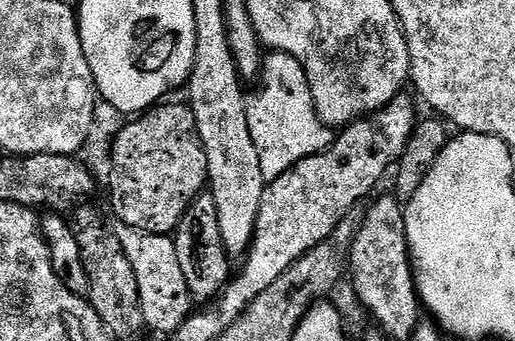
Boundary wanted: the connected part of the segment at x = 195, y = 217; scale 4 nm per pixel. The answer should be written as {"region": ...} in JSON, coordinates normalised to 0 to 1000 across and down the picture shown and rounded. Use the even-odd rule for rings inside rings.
{"region":[[[406,560],[390,566],[375,587],[371,607],[363,607],[355,642],[348,642],[332,692],[373,880],[383,889],[406,889],[421,877],[449,815],[449,751],[437,733],[431,680],[425,672],[423,610],[417,607],[417,584]]]}

